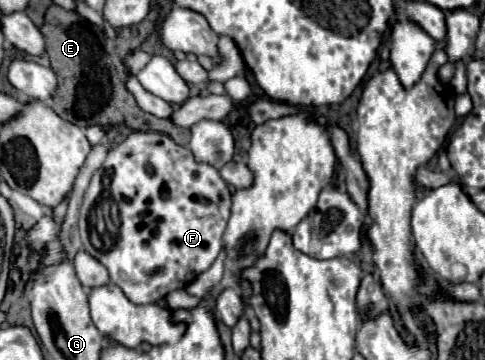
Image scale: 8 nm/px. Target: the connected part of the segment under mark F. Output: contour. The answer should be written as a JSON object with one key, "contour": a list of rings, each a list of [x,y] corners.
{"contour":[[[131,132],[127,136],[127,140],[115,144],[111,148],[111,152],[107,154],[103,166],[93,174],[89,188],[85,190],[83,196],[83,204],[81,204],[81,216],[79,216],[79,234],[81,234],[81,242],[83,248],[97,258],[107,270],[109,270],[109,278],[115,286],[119,286],[123,290],[123,294],[133,302],[133,304],[153,304],[153,302],[161,302],[169,292],[173,290],[181,290],[187,284],[193,282],[193,278],[197,278],[201,272],[205,272],[217,258],[219,250],[221,250],[221,242],[223,242],[223,232],[227,228],[227,220],[231,214],[231,192],[227,182],[221,178],[219,170],[207,162],[197,162],[193,152],[187,146],[179,146],[171,136],[161,134],[161,132]]]}

